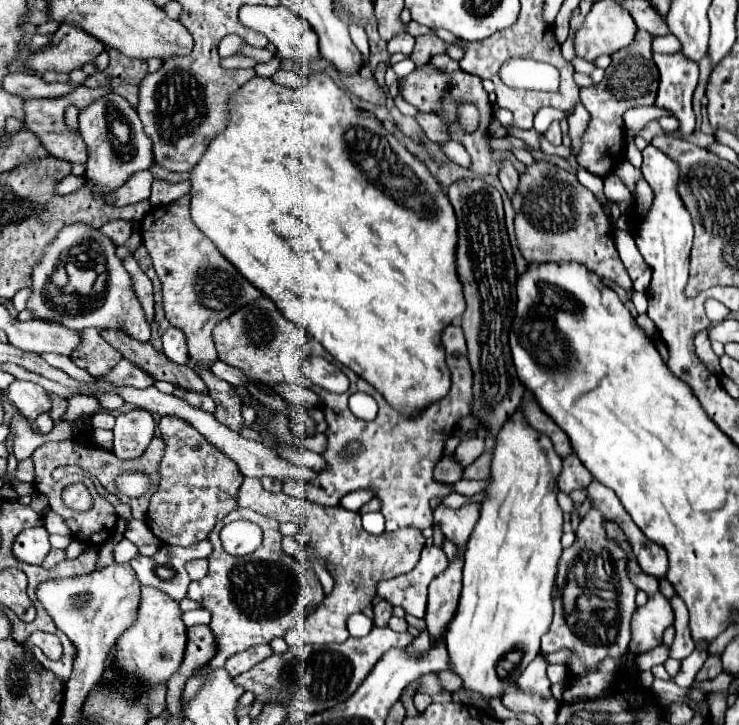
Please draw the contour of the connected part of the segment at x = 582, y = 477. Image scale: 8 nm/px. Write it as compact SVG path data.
M569 454L563 460L563 470L559 474L559 488L569 494L575 488L585 488L591 482L591 472L587 472L587 468L581 464L581 460L577 460L575 454Z

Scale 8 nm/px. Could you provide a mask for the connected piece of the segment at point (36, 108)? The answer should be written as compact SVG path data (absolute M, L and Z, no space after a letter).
M77 86L71 94L65 94L63 98L29 98L23 102L23 110L25 110L25 128L31 130L39 142L43 142L43 148L55 156L55 158L61 158L61 160L67 160L71 164L85 164L87 162L87 146L81 138L81 134L75 134L71 132L67 126L65 126L65 120L63 120L63 114L65 114L65 108L69 104L75 104L77 108L85 108L89 106L93 100L101 98L103 94L107 94L109 90L105 88L87 88L87 86Z

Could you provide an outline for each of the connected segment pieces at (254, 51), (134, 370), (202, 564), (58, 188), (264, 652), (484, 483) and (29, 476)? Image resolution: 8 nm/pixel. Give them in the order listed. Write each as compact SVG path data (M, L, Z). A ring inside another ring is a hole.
M245 46L245 48L241 50L241 54L253 58L253 60L257 60L257 62L271 62L271 60L275 58L275 54L269 52L267 48L253 48L253 46Z
M123 358L107 376L105 380L119 384L119 386L135 386L135 388L149 388L155 384L155 380L151 378L151 374L143 374L143 370L139 370L139 366L135 366L133 362L127 362L127 358Z
M195 558L195 560L187 562L185 568L187 568L187 574L189 574L191 580L201 580L201 578L207 574L207 560Z
M69 174L69 176L65 176L63 180L59 180L59 182L55 184L55 194L59 194L59 196L71 194L71 192L75 192L81 184L83 184L83 178Z
M263 644L263 646L253 646L251 650L243 650L243 652L237 652L233 654L231 658L227 658L225 662L225 670L231 674L231 676L239 676L243 674L245 670L253 668L257 662L261 662L263 658L271 656L273 650L269 644Z
M461 479L456 482L456 485L452 485L454 491L461 495L473 496L483 491L489 484L489 479L480 481L468 481Z
M19 462L15 476L21 482L33 482L33 464L31 462Z

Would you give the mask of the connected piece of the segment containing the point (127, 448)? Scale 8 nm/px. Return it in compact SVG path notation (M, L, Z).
M131 410L117 416L117 424L113 428L115 442L113 452L119 458L137 458L145 452L149 442L153 440L155 422L151 412L147 410Z

